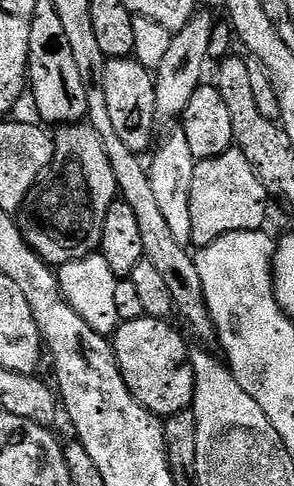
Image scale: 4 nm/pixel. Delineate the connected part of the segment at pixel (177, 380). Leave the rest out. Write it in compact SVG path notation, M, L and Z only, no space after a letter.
M143 316L120 322L117 332L111 337L113 354L131 395L162 419L186 412L195 395L195 375L189 358L191 345L181 338L180 328L177 330L169 324L173 323Z

